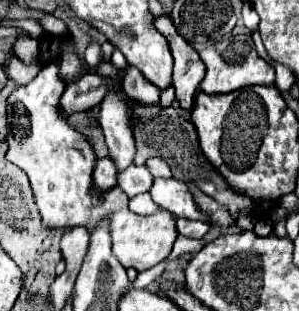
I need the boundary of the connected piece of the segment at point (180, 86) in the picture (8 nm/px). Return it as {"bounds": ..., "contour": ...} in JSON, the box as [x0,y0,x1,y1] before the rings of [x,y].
{"bounds":[155,17,205,109],"contour":[[[169,17],[155,19],[155,27],[169,41],[171,55],[175,59],[175,67],[173,67],[175,97],[183,109],[191,109],[199,83],[205,77],[205,63],[201,61],[199,53],[175,31]]]}

